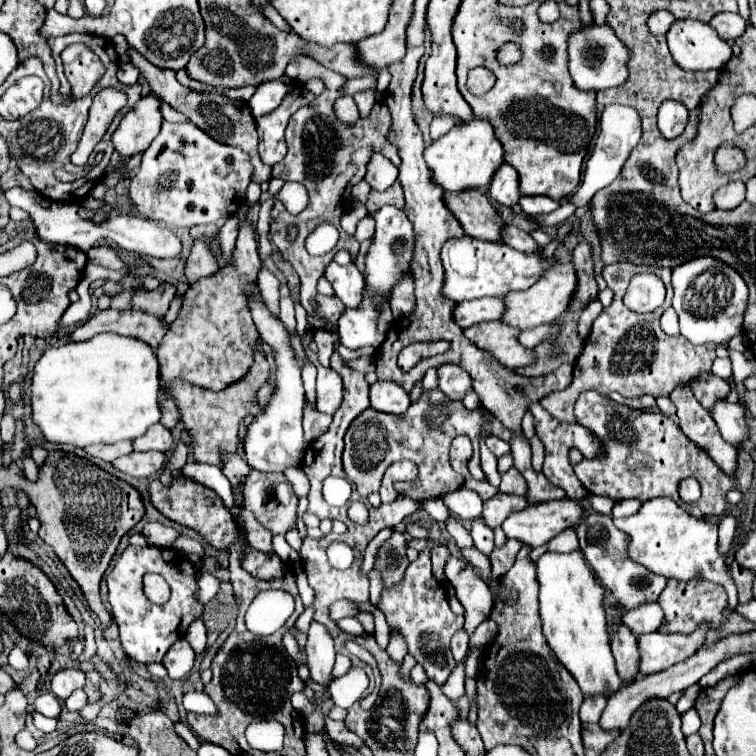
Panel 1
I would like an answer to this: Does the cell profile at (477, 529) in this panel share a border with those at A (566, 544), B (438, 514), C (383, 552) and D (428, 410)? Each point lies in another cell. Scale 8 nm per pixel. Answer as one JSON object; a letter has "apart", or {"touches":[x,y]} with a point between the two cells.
{"A":"apart","B":"apart","C":"apart","D":"apart"}

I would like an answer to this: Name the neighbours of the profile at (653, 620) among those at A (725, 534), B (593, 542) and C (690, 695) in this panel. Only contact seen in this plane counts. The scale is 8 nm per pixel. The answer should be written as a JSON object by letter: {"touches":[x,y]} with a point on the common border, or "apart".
{"A":"apart","B":{"touches":[639,606]},"C":"apart"}

